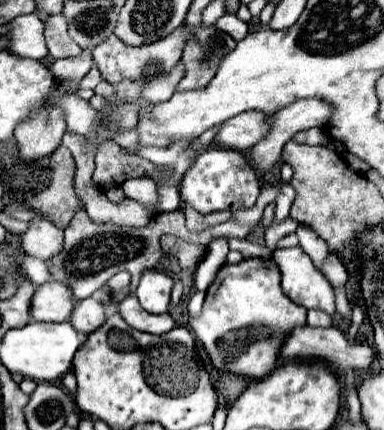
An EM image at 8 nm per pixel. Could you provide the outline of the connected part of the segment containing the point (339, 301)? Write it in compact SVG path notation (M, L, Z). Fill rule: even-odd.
M338 287L334 288L335 293L335 303L336 303L336 310L338 313L343 317L344 321L350 325L351 324L351 315L352 311L350 308L349 301L346 296L345 287Z

